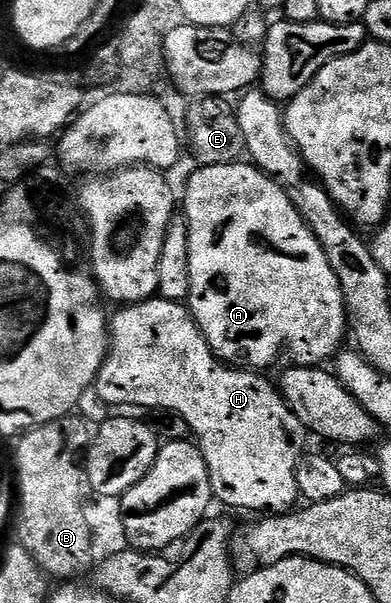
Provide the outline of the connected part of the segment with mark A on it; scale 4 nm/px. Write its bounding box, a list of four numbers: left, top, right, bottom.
[182,160,350,372]

